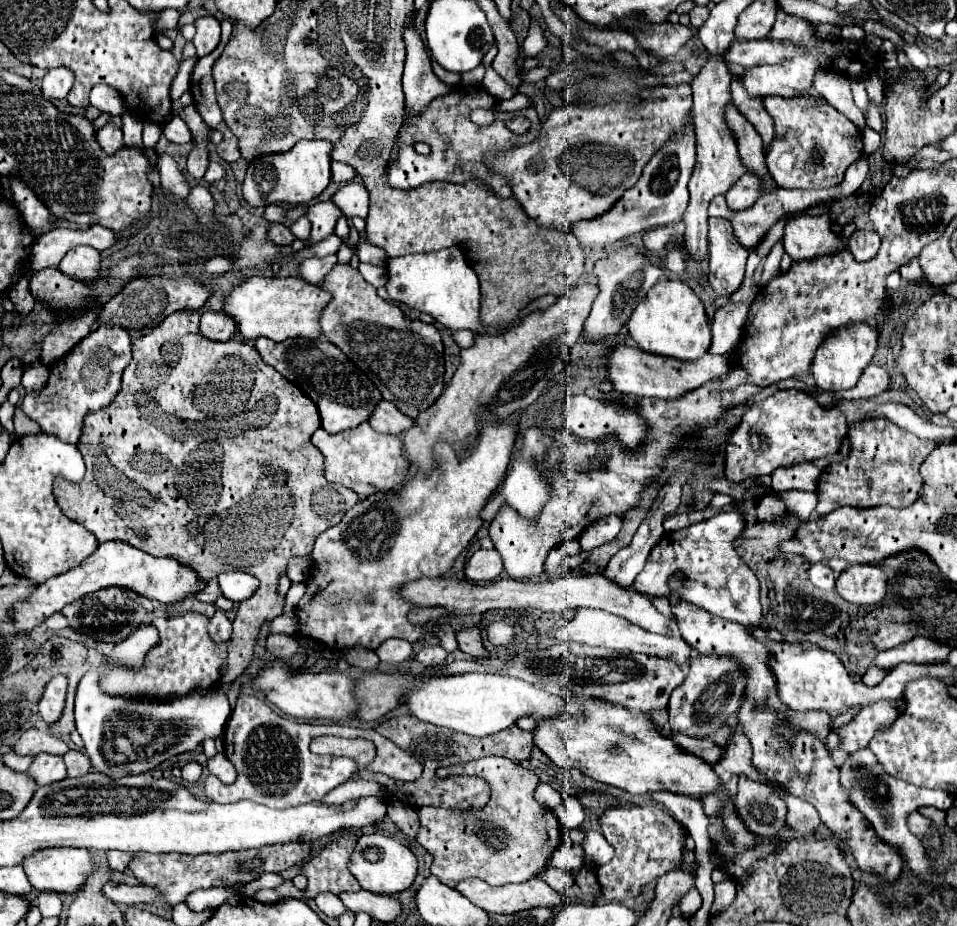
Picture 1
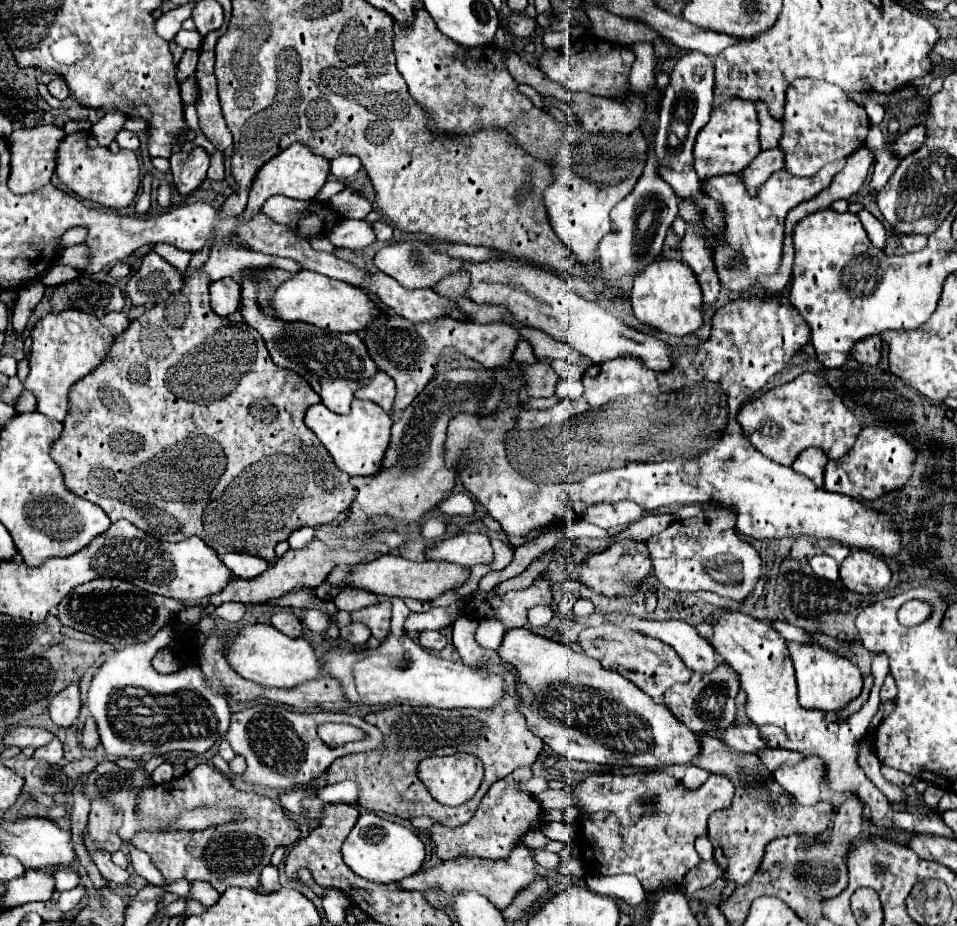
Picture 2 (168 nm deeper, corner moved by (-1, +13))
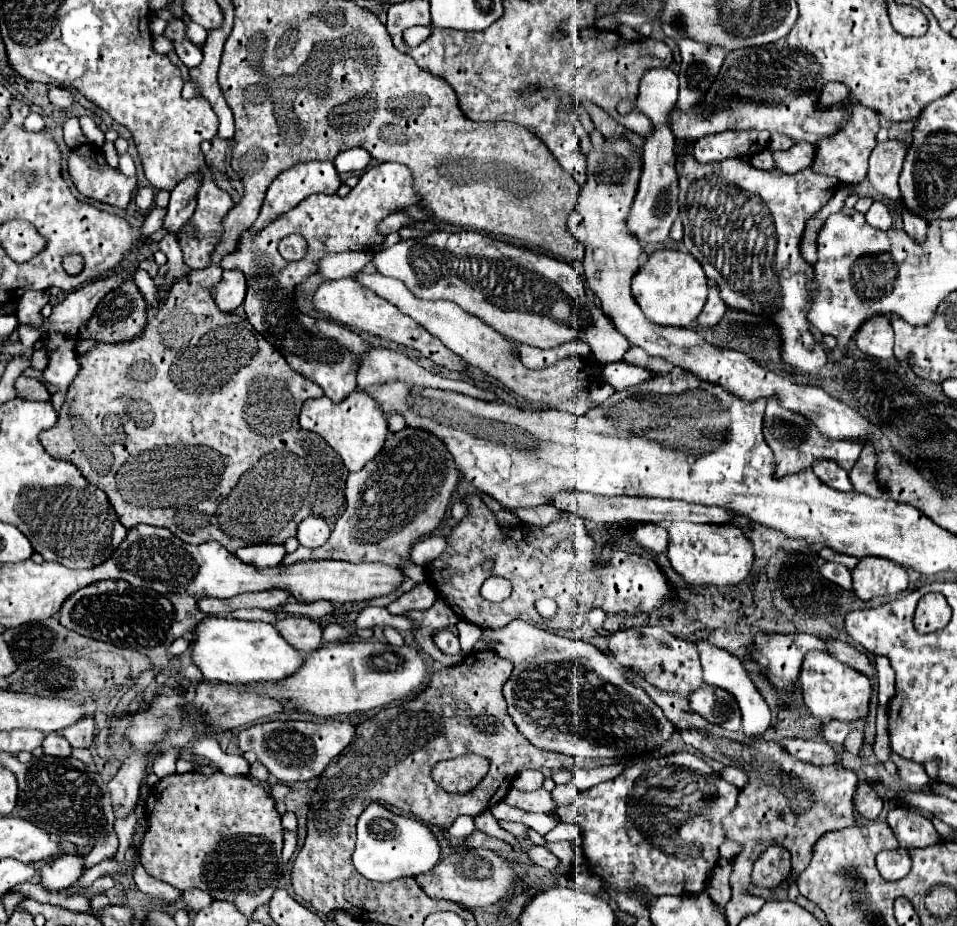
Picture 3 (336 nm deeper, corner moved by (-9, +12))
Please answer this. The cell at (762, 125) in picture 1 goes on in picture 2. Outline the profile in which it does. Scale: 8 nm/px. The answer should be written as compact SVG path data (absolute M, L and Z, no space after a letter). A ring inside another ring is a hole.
M757 105L757 113L759 113L759 123L761 123L761 149L771 149L779 145L779 139L783 135L783 125L779 125L779 121L775 121L767 109L763 109L763 105Z

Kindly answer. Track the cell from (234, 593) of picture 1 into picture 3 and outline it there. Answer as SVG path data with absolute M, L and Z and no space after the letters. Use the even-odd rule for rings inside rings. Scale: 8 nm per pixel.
M257 544L257 546L247 546L235 552L235 556L251 566L257 568L275 568L281 564L285 556L283 546L269 546L269 544Z

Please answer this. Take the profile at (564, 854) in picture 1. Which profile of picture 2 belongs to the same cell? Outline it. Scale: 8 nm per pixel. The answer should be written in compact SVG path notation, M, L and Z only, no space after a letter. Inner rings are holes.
M533 829L533 833L527 833L525 835L525 841L523 841L529 849L537 849L537 847L543 847L543 845L547 845L549 843L549 839L541 833L541 831L535 831Z

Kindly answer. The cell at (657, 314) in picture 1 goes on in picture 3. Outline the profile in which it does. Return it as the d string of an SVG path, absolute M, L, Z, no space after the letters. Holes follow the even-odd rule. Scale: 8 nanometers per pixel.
M657 250L633 278L633 298L641 312L659 326L691 326L707 302L707 278L701 264L685 250Z

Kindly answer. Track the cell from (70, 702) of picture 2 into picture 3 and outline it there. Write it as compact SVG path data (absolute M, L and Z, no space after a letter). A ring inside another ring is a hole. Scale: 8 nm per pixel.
M85 716L85 718L81 718L81 722L75 722L75 724L67 726L63 730L63 736L75 748L89 748L91 742L93 742L93 726L95 726L93 718Z

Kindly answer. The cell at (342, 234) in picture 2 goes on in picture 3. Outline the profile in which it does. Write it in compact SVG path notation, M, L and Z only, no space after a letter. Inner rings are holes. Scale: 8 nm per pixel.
M395 212L395 214L387 216L387 218L383 218L383 220L377 224L377 230L379 230L381 236L389 236L391 232L397 232L401 226L405 226L409 220L411 220L409 216L401 214L401 212Z

